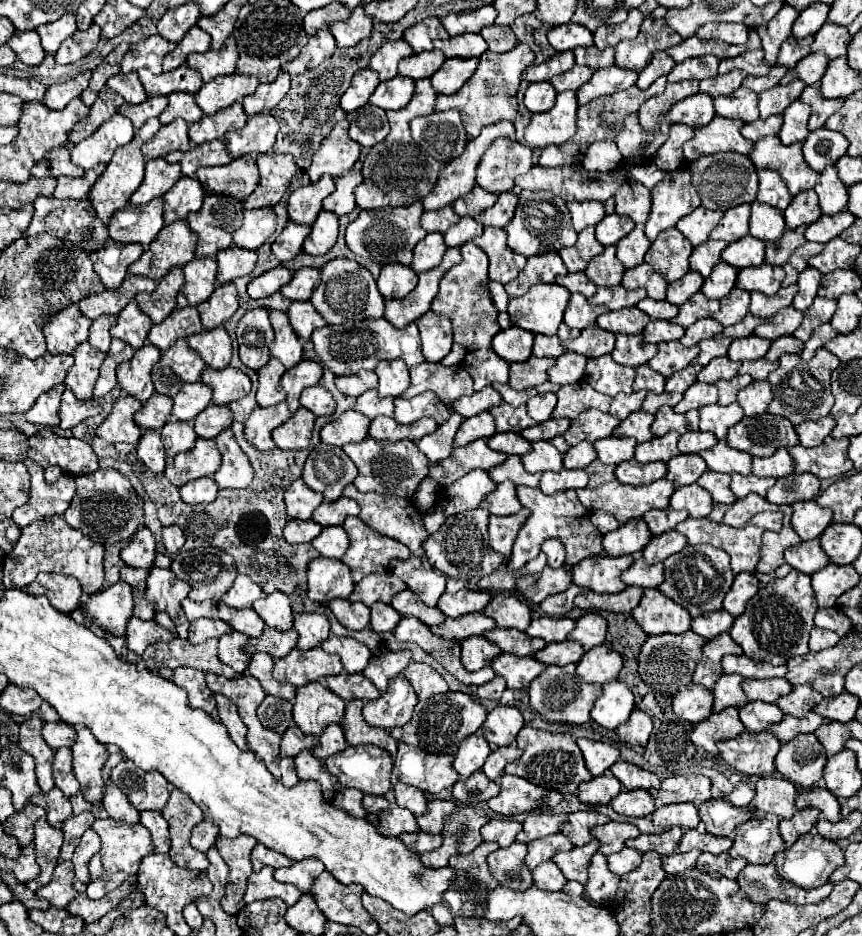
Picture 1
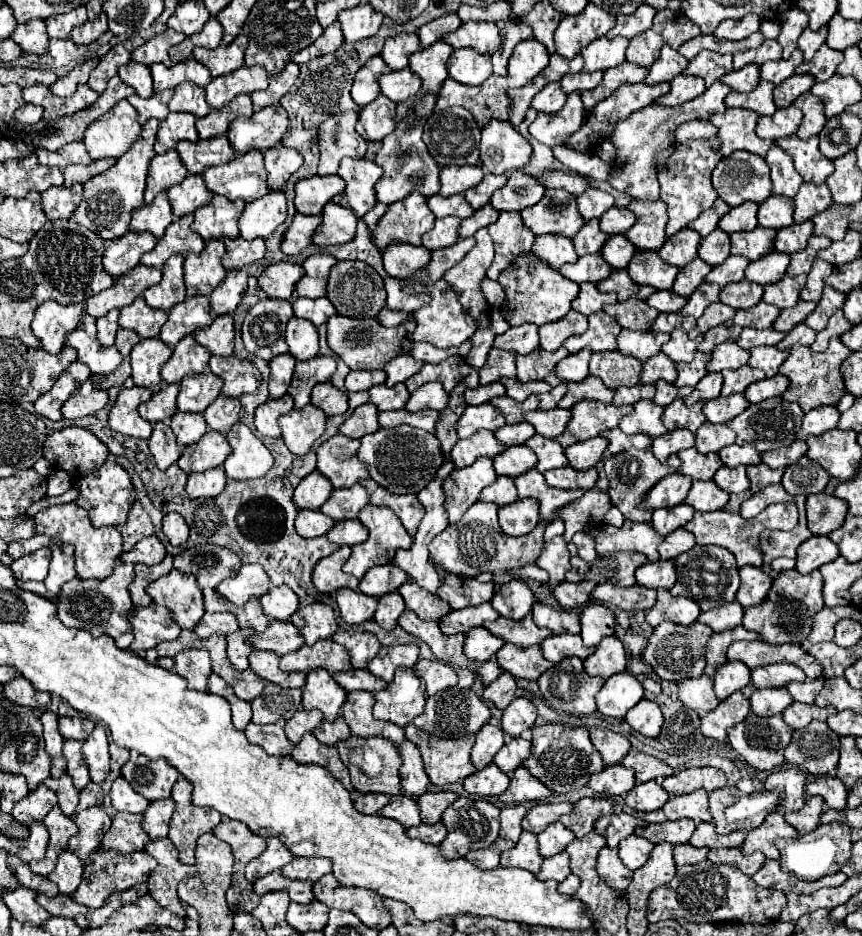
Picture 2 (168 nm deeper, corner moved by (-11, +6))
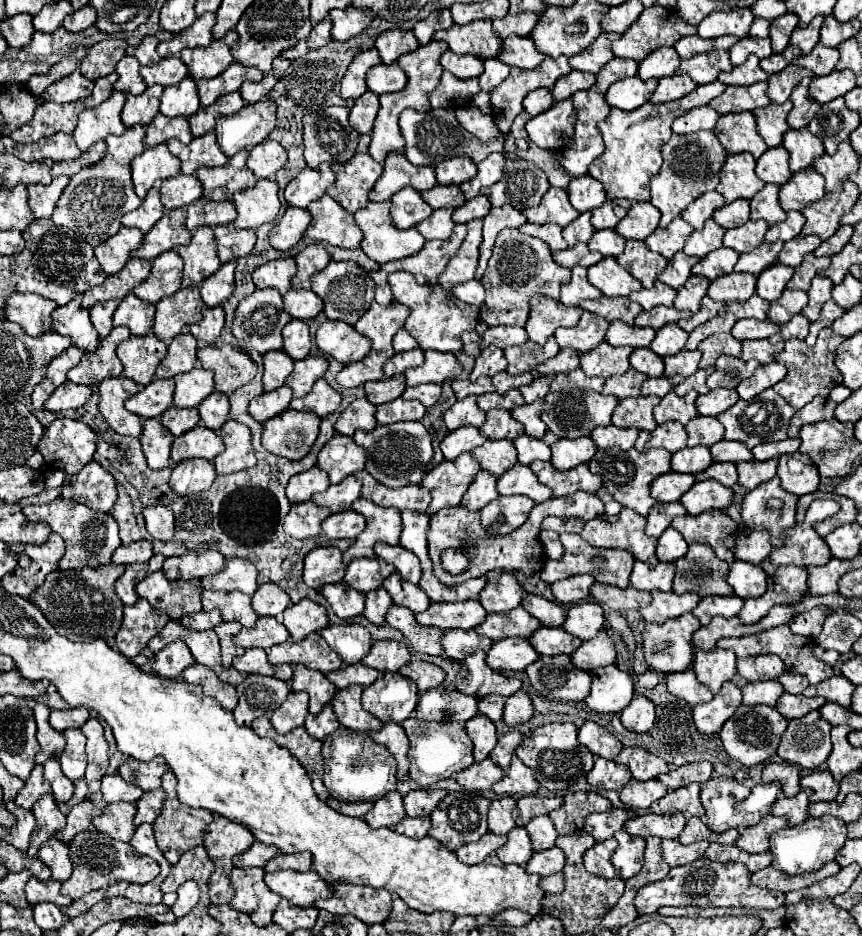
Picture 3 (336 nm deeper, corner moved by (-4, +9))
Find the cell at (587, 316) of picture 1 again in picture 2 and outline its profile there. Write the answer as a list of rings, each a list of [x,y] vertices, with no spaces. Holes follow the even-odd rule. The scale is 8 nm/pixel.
[[[581,283],[579,295],[573,299],[573,309],[583,315],[593,315],[601,311],[605,303],[617,303],[617,295],[613,295],[613,291],[601,293],[593,283]]]

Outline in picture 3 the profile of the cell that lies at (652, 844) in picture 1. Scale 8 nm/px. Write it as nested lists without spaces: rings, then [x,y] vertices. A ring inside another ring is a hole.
[[[644,814],[632,820],[626,820],[624,830],[632,836],[640,838],[678,838],[686,826],[686,818],[682,814]]]

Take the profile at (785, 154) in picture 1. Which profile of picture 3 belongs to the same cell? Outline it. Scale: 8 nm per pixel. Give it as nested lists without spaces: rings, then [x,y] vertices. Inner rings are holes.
[[[806,128],[788,130],[784,134],[782,146],[790,152],[790,170],[792,172],[812,168],[816,158],[820,158],[824,154],[822,142],[814,134],[810,134]]]

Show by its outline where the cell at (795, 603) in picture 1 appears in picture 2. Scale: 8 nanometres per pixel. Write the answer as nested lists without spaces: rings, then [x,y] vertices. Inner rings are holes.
[[[795,569],[783,571],[773,581],[773,587],[771,587],[767,599],[761,605],[753,605],[753,607],[745,609],[743,627],[759,633],[761,639],[771,645],[779,645],[779,643],[799,643],[801,645],[801,643],[805,643],[805,639],[811,631],[813,615],[823,609],[821,589],[823,589],[823,577],[817,569],[811,571],[809,575],[801,575]]]

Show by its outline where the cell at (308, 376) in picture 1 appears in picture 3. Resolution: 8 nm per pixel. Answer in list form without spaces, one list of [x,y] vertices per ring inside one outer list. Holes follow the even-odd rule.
[[[306,356],[304,360],[294,362],[292,374],[286,378],[286,386],[292,388],[294,398],[304,396],[304,392],[310,392],[312,384],[322,378],[328,370],[328,360],[324,356]]]

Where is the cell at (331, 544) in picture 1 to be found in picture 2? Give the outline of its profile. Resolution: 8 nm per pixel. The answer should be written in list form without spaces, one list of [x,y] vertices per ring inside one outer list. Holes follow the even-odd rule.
[[[343,519],[343,521],[337,521],[335,527],[327,533],[327,539],[335,545],[357,545],[357,543],[363,543],[367,539],[367,527],[359,521],[359,519]]]

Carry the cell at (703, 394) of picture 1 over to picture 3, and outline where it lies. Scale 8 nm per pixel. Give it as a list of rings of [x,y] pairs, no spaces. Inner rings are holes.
[[[714,368],[698,370],[694,376],[686,378],[682,384],[678,384],[674,392],[676,392],[678,396],[686,396],[686,392],[690,392],[690,390],[696,390],[698,394],[706,394],[706,392],[710,392],[710,390],[706,388],[706,378],[708,378],[712,372],[714,372]]]

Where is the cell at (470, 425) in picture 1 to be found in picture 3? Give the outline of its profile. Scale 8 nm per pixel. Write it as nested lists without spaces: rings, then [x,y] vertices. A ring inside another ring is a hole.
[[[468,396],[458,400],[450,410],[444,414],[444,422],[448,430],[456,430],[460,426],[476,426],[480,428],[486,420],[486,412],[482,412],[476,404],[476,396]]]

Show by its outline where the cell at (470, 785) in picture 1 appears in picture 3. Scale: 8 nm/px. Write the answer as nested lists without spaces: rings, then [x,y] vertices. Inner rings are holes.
[[[488,758],[482,762],[474,762],[470,768],[458,772],[456,782],[466,788],[466,790],[490,790],[492,784],[500,782],[504,776],[502,768],[498,768],[494,762],[490,762]]]

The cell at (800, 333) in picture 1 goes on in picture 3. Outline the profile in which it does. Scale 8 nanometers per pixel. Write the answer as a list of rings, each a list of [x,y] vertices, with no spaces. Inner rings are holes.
[[[816,276],[816,278],[812,280],[812,288],[810,288],[810,294],[808,294],[808,298],[810,298],[810,300],[808,300],[808,306],[802,308],[802,314],[804,314],[810,322],[818,320],[820,310],[822,310],[822,304],[832,298],[832,288],[834,288],[834,284],[832,284],[830,280],[822,278],[822,276]]]

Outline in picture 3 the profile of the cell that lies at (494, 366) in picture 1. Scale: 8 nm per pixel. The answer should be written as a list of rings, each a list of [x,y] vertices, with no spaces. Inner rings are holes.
[[[484,346],[480,356],[476,358],[476,366],[470,374],[470,380],[476,380],[480,376],[494,376],[496,372],[506,370],[508,362],[504,358],[504,352],[498,346]]]

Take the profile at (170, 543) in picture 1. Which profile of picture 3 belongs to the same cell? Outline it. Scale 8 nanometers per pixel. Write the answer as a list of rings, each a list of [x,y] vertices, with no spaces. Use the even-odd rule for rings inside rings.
[[[154,506],[154,508],[144,508],[144,520],[146,520],[146,530],[156,538],[156,540],[172,540],[174,538],[174,516],[170,508],[166,506]]]

